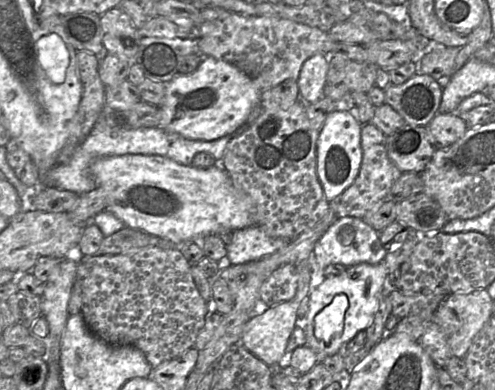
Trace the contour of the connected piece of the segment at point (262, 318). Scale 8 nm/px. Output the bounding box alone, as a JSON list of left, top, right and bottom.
[240,264,311,366]

